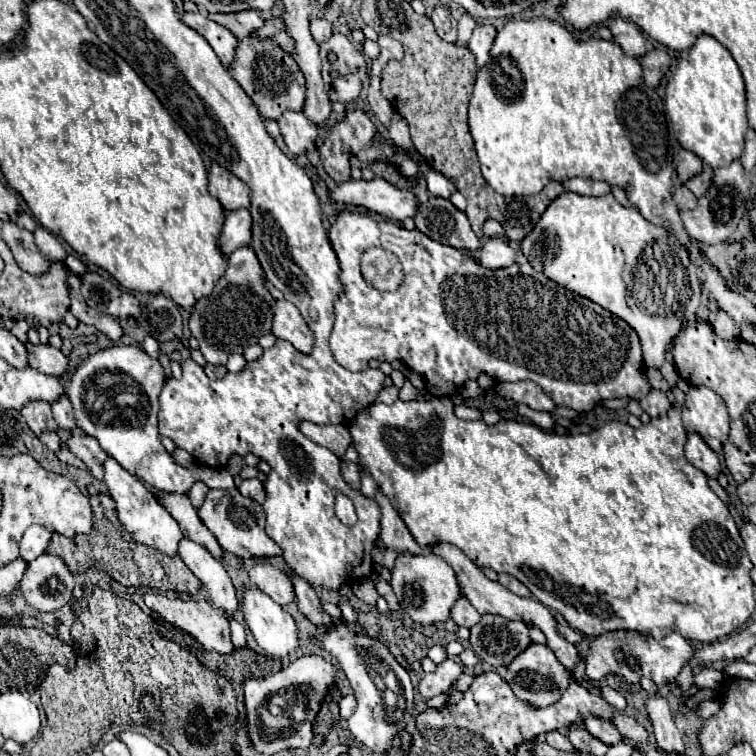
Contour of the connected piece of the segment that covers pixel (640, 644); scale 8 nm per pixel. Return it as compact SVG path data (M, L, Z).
M613 630L589 638L589 648L585 654L585 674L591 682L601 682L609 674L617 674L627 684L637 684L641 678L651 678L655 684L669 684L681 672L691 654L691 644L677 632L665 636L663 640L655 640L633 630Z

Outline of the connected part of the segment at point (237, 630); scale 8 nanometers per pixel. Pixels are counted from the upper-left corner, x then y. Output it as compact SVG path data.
M231 620L231 640L233 640L235 648L243 648L245 646L245 628L237 620Z

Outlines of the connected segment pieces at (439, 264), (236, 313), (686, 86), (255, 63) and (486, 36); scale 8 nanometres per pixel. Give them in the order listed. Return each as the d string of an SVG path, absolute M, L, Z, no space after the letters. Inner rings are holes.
M343 210L339 216L337 216L337 222L331 226L329 230L329 240L331 240L331 246L337 254L337 260L339 260L339 282L343 286L343 294L337 298L335 302L335 324L333 324L333 332L331 332L331 352L333 352L333 358L345 366L347 370L351 372L359 372L359 370L365 370L367 368L367 362L373 358L373 360L379 360L379 362L393 362L393 360L401 360L407 368L411 368L413 372L419 372L421 376L425 376L427 380L427 390L433 394L433 396L451 396L455 394L463 384L465 380L477 380L477 376L481 372L489 374L491 378L495 378L497 382L517 382L517 380L533 380L535 384L539 384L543 388L543 392L557 404L557 406L569 406L569 408L575 408L577 412L583 412L583 410L591 410L597 402L601 400L609 400L609 398L633 398L633 400L641 400L649 390L651 386L645 382L643 378L643 358L641 358L641 346L639 346L639 338L635 334L635 330L623 322L621 318L613 316L611 312L607 312L605 308L597 306L595 302L555 284L553 280L549 280L543 272L537 272L531 268L529 262L521 262L521 264L513 264L509 268L499 268L499 270L491 270L491 268L483 268L479 264L477 258L471 258L467 256L463 250L457 250L453 246L447 246L447 244L441 244L441 242L435 242L431 238L427 238L423 232L419 230L405 230L401 228L399 224L395 222L385 222L385 220L373 220L369 216L363 216L363 214L355 214L355 212L349 212L349 210ZM369 246L381 246L393 254L397 254L399 262L403 264L403 272L405 272L405 280L403 284L399 286L399 290L395 292L379 292L375 290L373 286L367 286L367 282L363 280L361 276L361 270L359 270L359 256L363 254L363 250L367 250Z
M243 246L229 256L229 266L215 284L213 294L195 304L189 328L209 364L227 364L229 354L243 352L247 346L257 344L261 336L271 332L271 308L275 308L275 298L267 290L265 282L265 272L253 248Z
M697 36L687 58L681 58L667 78L665 108L679 144L685 150L695 152L711 168L727 166L741 156L743 138L749 128L745 116L745 84L737 62L713 36Z
M243 38L237 46L237 58L229 66L229 74L239 82L239 86L247 92L247 96L257 106L263 118L277 120L285 110L301 110L305 102L305 78L291 54L283 52L269 38Z
M491 24L477 26L473 36L471 36L471 40L469 40L469 44L467 44L471 48L471 52L475 54L475 60L477 60L479 68L485 66L489 62L489 58L491 58L489 50L491 50L491 44L495 40L495 34L497 34L497 30Z

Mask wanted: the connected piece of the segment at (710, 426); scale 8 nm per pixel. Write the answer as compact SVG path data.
M691 386L685 394L683 424L687 432L701 434L715 452L721 452L729 436L727 406L707 386Z

